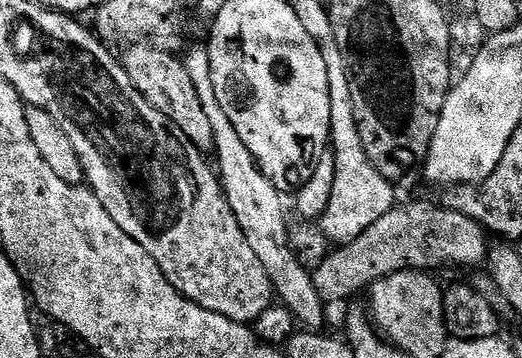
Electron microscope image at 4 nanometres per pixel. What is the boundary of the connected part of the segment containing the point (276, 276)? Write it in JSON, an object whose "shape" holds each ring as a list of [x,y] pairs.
{"shape":[[[206,47],[191,48],[187,52],[187,56],[182,57],[185,70],[189,70],[189,78],[193,78],[193,86],[197,89],[197,96],[201,98],[201,106],[205,106],[205,114],[209,118],[209,126],[213,126],[213,142],[215,147],[213,155],[215,155],[214,163],[217,165],[217,175],[219,183],[223,185],[223,196],[229,202],[229,210],[233,210],[233,214],[237,218],[237,226],[241,226],[241,234],[245,234],[245,242],[249,242],[249,246],[253,250],[253,254],[257,254],[261,266],[265,266],[265,274],[269,274],[269,282],[273,289],[274,295],[281,299],[282,307],[288,308],[291,315],[304,329],[319,330],[323,324],[323,308],[325,302],[321,298],[321,294],[315,285],[314,275],[302,264],[300,257],[291,249],[289,242],[289,219],[287,220],[287,212],[283,209],[284,193],[275,187],[273,181],[266,176],[259,168],[255,156],[249,154],[249,146],[245,146],[245,142],[241,142],[241,134],[237,134],[237,130],[233,130],[233,122],[229,122],[229,114],[225,114],[225,110],[221,110],[221,102],[217,102],[217,90],[213,90],[213,70],[209,66],[209,54]]]}

